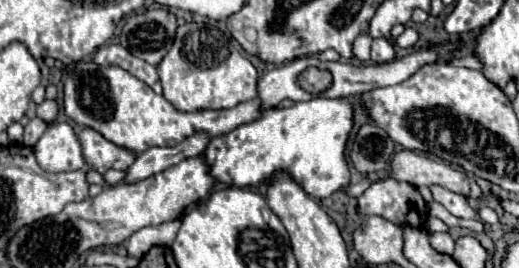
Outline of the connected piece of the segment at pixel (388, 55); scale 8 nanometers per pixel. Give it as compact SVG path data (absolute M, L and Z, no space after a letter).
M374 39L372 43L372 61L374 63L384 63L394 59L394 47L386 39Z

